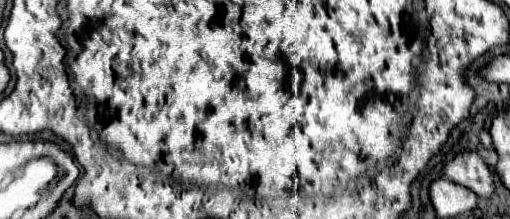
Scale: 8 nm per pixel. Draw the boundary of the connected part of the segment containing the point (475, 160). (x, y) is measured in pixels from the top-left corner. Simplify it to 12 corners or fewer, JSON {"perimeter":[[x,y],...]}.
{"perimeter":[[476,153],[454,157],[444,175],[478,197],[494,195],[494,179]]}

